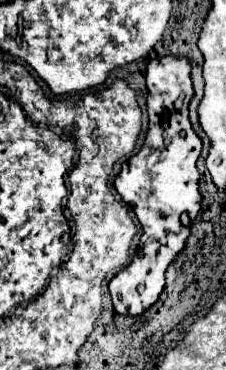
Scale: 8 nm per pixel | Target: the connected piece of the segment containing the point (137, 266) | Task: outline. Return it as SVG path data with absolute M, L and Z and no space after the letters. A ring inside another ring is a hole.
M159 57L147 65L147 109L149 119L157 119L157 123L149 125L143 147L123 163L121 173L115 177L117 193L133 207L143 225L139 243L143 259L133 259L131 265L120 271L108 285L113 307L119 315L137 317L159 301L165 285L165 271L185 249L191 235L191 225L183 225L181 215L189 213L189 217L197 217L201 209L203 197L199 193L197 171L201 139L193 131L187 115L187 105L193 97L189 73L191 65L185 57ZM139 285L145 285L145 289L137 291Z

